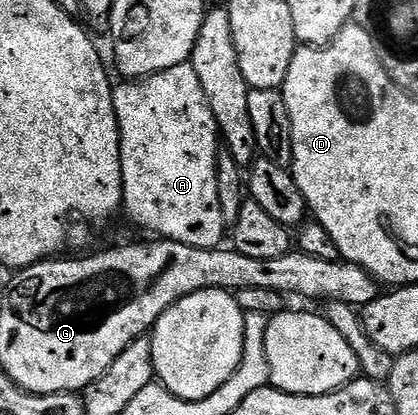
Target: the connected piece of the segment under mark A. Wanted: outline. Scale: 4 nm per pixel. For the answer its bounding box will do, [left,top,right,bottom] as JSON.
[113,62,225,249]

